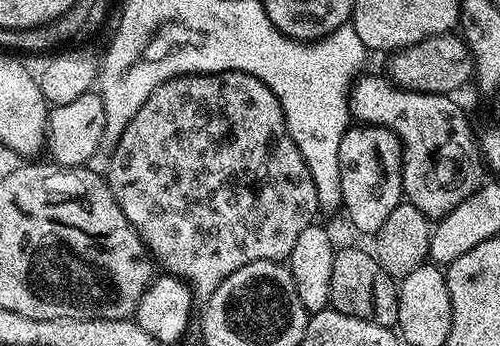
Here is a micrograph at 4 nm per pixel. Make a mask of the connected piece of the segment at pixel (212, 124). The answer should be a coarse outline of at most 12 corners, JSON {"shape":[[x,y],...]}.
{"shape":[[164,80],[109,189],[204,302],[318,215],[279,98]]}

